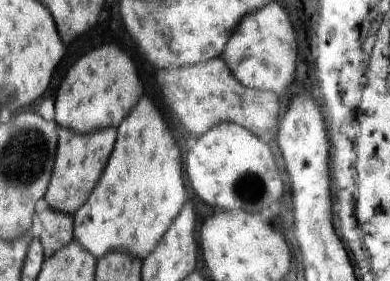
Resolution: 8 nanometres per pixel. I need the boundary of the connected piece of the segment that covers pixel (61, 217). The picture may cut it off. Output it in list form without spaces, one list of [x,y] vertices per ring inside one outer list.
[[[48,207],[39,214],[39,219],[42,221],[43,230],[38,238],[45,258],[50,258],[74,240],[74,216]]]

